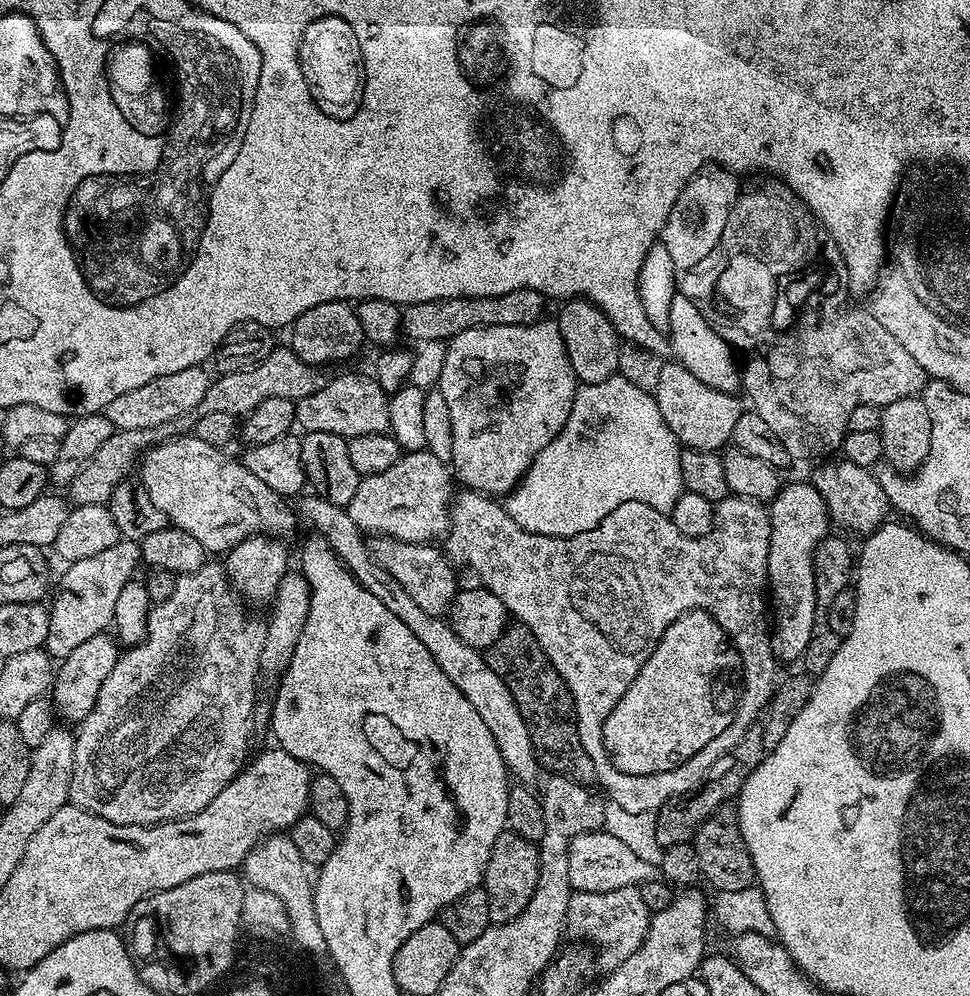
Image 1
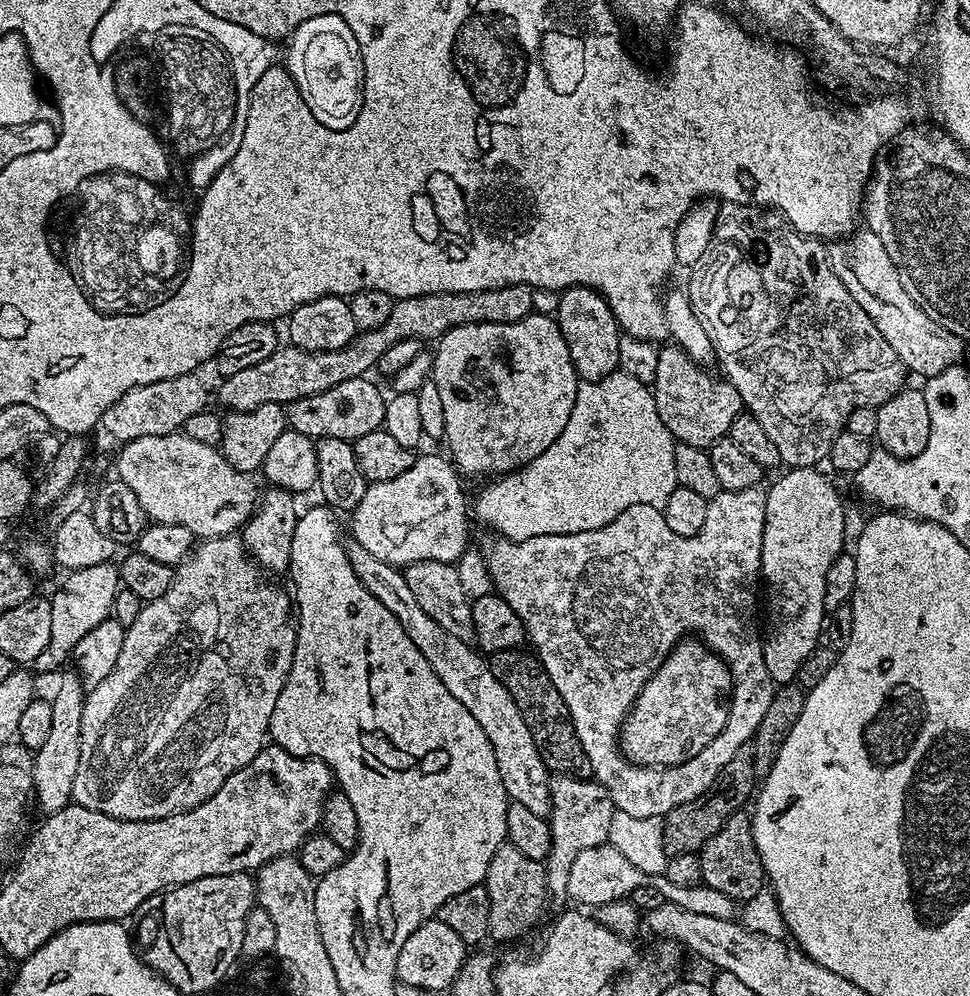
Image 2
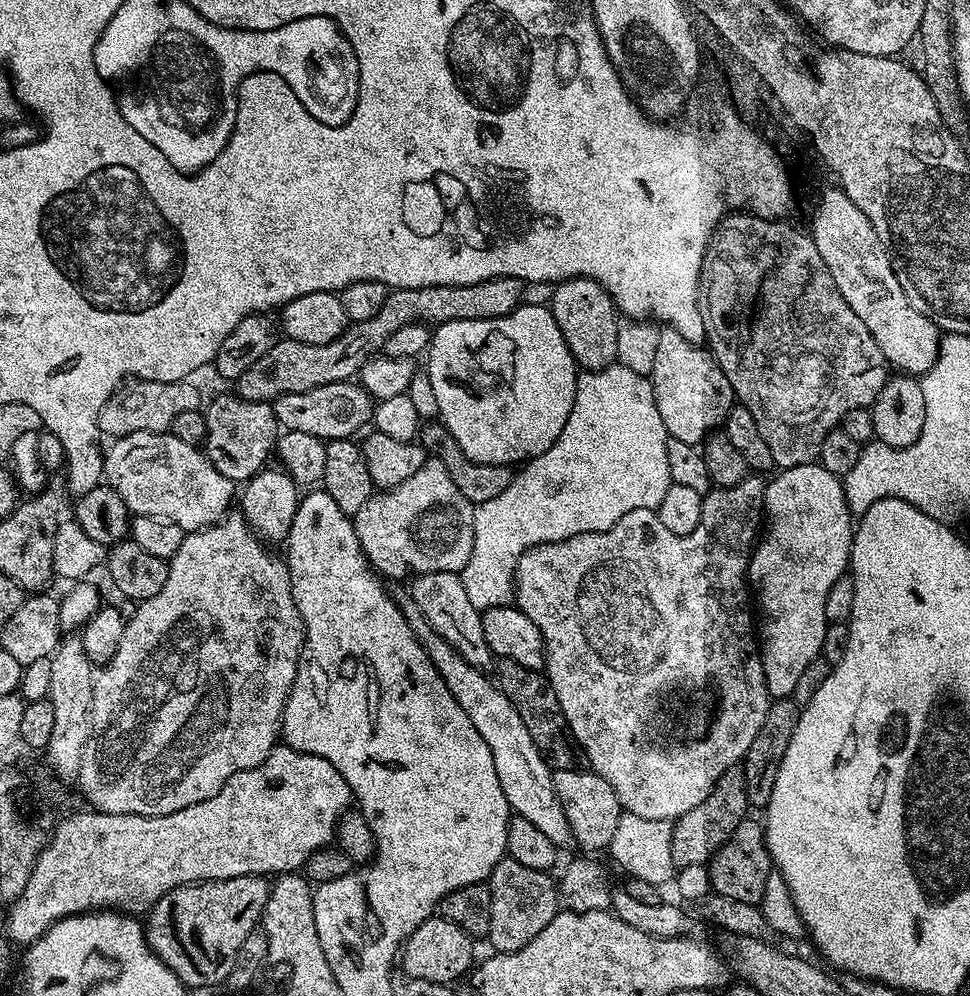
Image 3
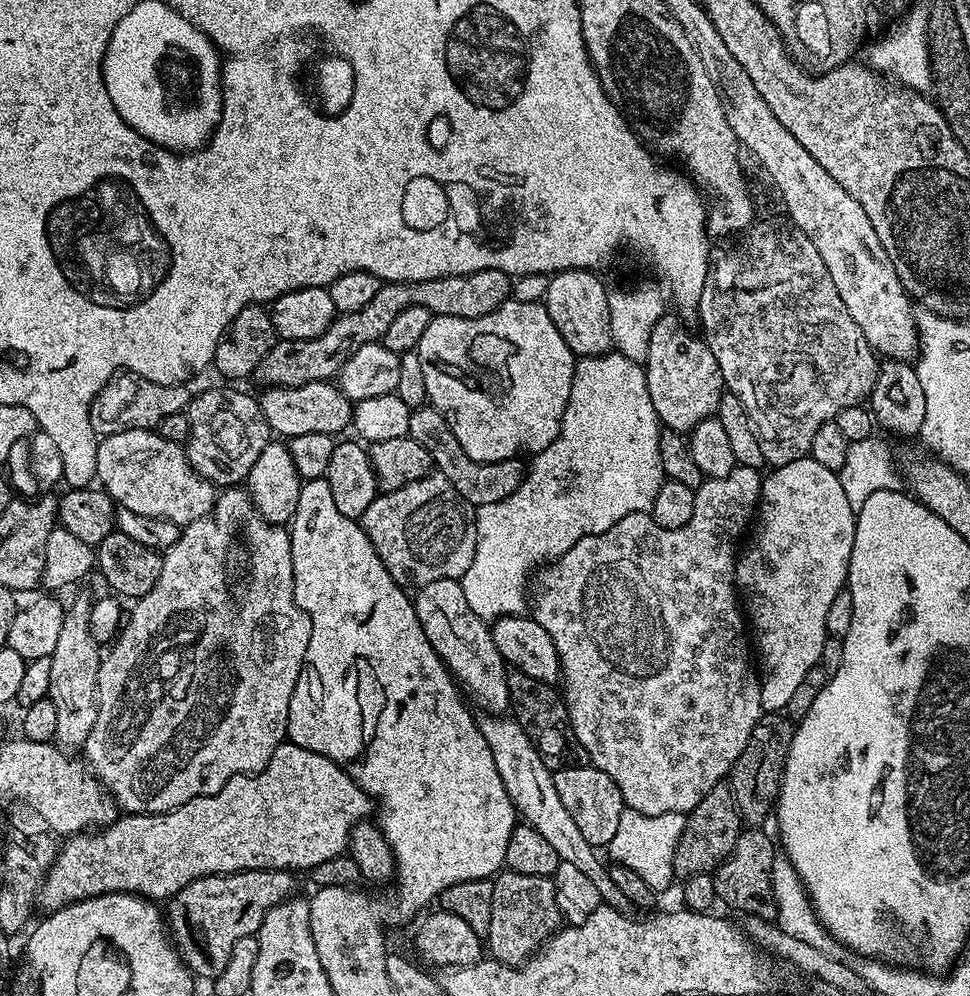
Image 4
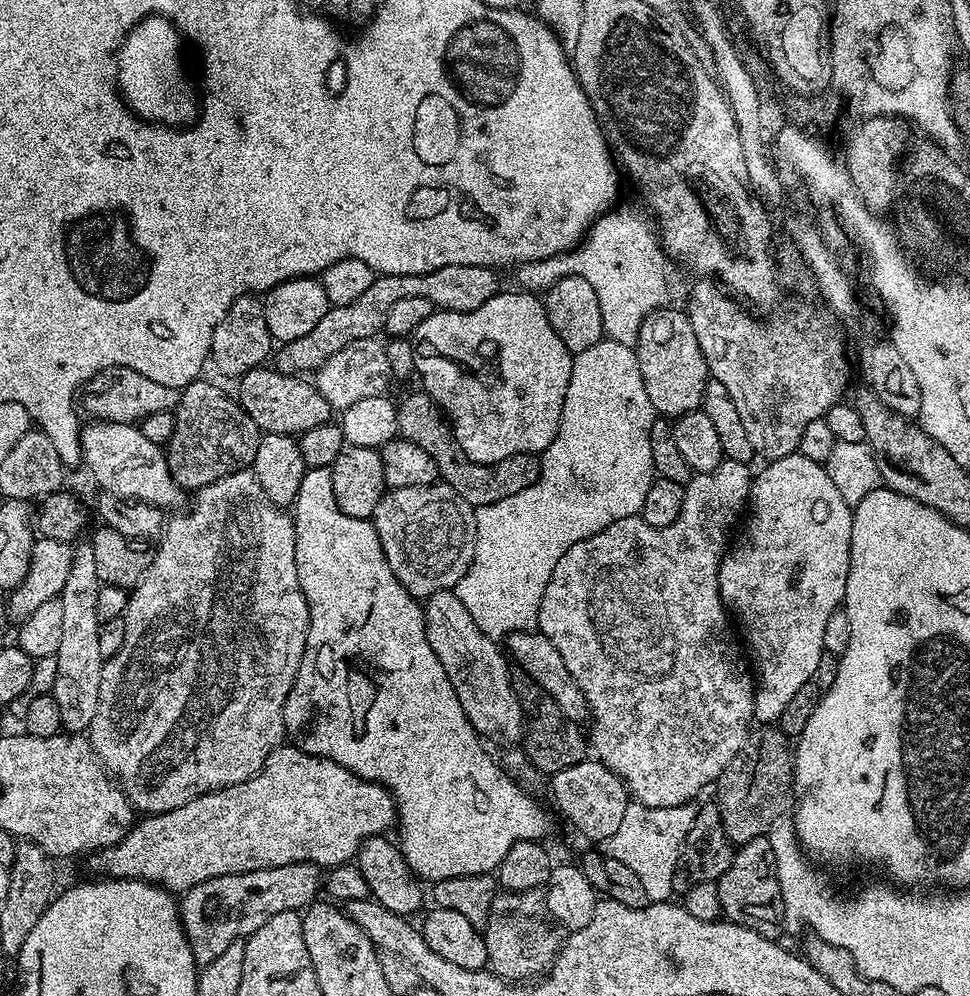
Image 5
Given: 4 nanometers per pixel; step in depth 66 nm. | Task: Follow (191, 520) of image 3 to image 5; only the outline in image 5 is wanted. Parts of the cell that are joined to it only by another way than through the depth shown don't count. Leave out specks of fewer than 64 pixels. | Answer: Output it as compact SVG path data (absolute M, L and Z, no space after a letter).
M92 422L81 431L80 441L84 451L83 463L88 464L92 476L103 491L120 496L124 500L136 500L139 504L158 506L165 510L179 509L186 496L172 474L165 449L150 442L136 424L105 424Z

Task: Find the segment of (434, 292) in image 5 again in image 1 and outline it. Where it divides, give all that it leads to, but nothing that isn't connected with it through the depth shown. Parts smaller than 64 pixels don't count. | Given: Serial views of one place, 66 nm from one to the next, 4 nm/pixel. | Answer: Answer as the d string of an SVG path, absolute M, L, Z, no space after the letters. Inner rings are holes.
M519 288L510 290L510 294L498 294L486 298L446 298L434 302L409 304L402 312L402 332L412 342L434 342L453 340L462 330L489 328L490 326L530 326L536 324L545 315L544 297L538 290ZM288 346L273 348L258 366L250 366L246 370L226 372L217 375L206 390L206 398L196 407L195 415L202 414L230 414L237 418L244 418L262 405L266 398L286 398L292 401L301 400L326 386L330 379L329 373L323 367L312 365L300 360L298 354Z

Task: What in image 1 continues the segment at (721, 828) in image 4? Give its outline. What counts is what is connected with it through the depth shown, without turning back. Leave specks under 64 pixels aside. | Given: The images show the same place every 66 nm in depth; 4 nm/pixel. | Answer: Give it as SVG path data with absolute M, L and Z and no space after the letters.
M759 723L751 724L743 738L732 747L730 759L727 761L728 768L721 767L711 779L701 784L695 792L668 800L656 811L654 815L656 817L657 849L663 850L670 846L690 844L698 834L702 822L706 822L706 818L710 818L710 814L714 814L723 804L735 801L746 782L746 778L750 778L750 774L764 761L765 755L766 749L762 742L762 730Z

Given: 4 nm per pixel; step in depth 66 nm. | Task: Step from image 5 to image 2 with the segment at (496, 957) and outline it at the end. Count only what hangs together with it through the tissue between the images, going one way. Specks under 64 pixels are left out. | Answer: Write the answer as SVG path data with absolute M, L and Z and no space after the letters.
M505 843L494 850L494 858L490 858L490 870L486 870L484 888L490 894L490 930L489 937L496 940L516 940L523 932L528 932L536 924L536 919L544 912L544 904L549 903L548 887L546 886L546 870L541 861L526 858L518 846Z

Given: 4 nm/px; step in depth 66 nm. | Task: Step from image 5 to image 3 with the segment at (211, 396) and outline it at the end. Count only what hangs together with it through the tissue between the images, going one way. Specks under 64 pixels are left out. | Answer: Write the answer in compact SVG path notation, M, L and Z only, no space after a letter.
M230 393L216 397L205 407L207 434L204 453L219 473L237 483L245 483L267 465L268 456L279 443L280 427L275 407L270 403L250 403Z

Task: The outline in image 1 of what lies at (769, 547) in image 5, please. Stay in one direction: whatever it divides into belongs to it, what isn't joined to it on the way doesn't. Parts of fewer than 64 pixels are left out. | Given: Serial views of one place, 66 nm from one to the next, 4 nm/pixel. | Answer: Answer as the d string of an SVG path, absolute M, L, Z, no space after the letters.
M811 482L785 483L770 502L772 529L768 551L768 586L770 597L770 635L772 653L777 661L799 661L810 638L817 631L816 549L829 535L830 517L826 502Z

